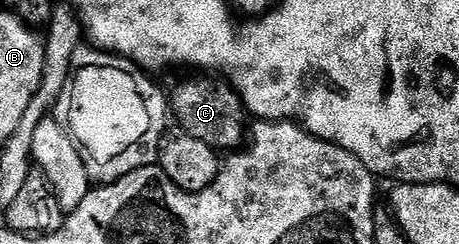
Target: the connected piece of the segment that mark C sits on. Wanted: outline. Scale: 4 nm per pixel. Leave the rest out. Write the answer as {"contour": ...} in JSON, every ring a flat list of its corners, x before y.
{"contour":[[197,77,181,82,169,95,170,112,182,134,203,141,218,153,232,153,247,139,247,112,241,98,232,86,221,77]]}

